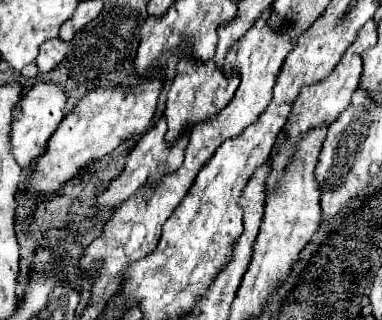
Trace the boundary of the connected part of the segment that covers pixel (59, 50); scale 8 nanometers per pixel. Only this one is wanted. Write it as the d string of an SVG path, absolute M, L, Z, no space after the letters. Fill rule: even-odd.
M60 39L44 41L44 45L40 45L38 57L36 57L38 71L40 71L40 73L48 73L48 71L52 71L52 69L64 59L66 47L68 47L68 45L66 45L64 41L60 41Z

